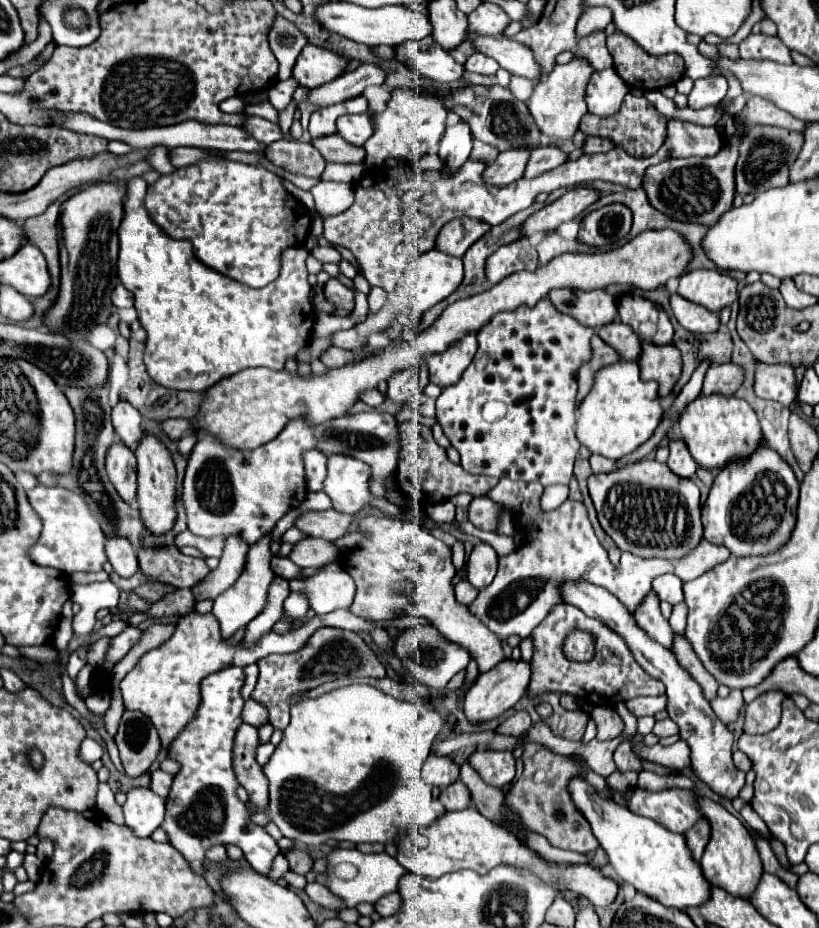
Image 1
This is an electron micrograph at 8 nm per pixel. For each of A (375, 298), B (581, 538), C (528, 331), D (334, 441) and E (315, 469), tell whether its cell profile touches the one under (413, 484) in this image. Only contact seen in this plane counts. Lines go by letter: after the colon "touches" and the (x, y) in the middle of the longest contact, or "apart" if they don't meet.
A: apart
B: touches (492, 488)
C: touches (477, 474)
D: touches (397, 449)
E: apart

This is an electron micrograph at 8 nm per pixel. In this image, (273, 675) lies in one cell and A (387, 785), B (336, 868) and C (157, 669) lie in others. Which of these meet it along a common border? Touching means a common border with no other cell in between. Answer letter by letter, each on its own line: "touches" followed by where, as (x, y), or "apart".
A: touches (289, 717)
B: apart
C: touches (308, 640)

